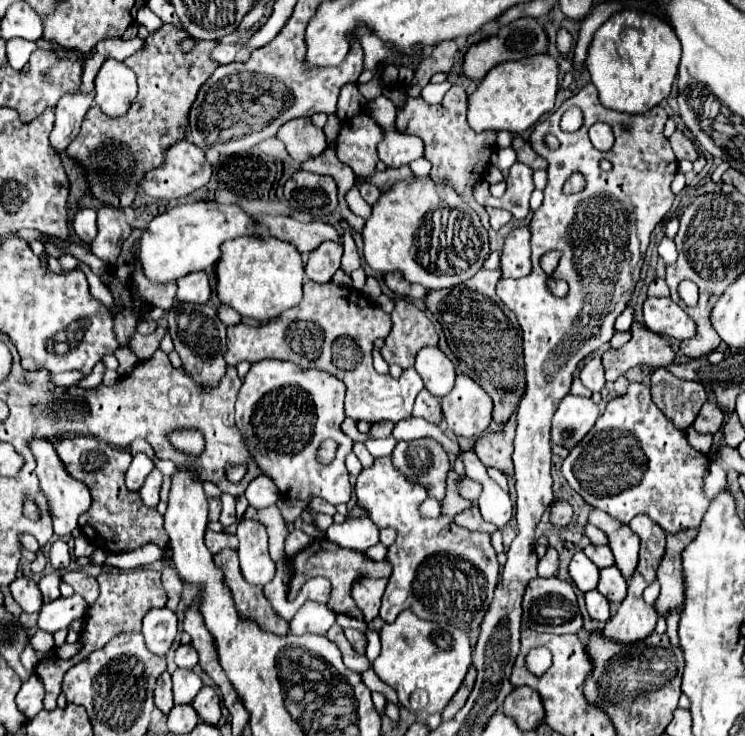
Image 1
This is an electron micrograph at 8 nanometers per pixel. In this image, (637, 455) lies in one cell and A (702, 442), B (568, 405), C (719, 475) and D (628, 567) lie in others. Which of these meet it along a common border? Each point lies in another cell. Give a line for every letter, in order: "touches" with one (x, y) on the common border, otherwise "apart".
A: touches (691, 445)
B: touches (586, 434)
C: touches (702, 482)
D: touches (611, 515)

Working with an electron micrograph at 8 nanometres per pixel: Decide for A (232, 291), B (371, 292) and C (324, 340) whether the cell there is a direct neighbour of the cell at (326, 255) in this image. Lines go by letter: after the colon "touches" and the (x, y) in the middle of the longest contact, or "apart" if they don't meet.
A: touches (304, 269)
B: apart
C: touches (317, 281)

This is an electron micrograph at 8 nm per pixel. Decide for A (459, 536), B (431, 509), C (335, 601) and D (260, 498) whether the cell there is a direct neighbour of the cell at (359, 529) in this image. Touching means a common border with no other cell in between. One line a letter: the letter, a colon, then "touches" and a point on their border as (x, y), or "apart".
A: touches (374, 522)
B: apart
C: touches (342, 546)
D: apart

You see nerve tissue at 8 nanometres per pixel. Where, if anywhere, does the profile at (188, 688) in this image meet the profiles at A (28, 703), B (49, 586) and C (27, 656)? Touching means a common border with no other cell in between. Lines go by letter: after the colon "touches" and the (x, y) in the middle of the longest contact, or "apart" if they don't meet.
A: apart
B: apart
C: apart

